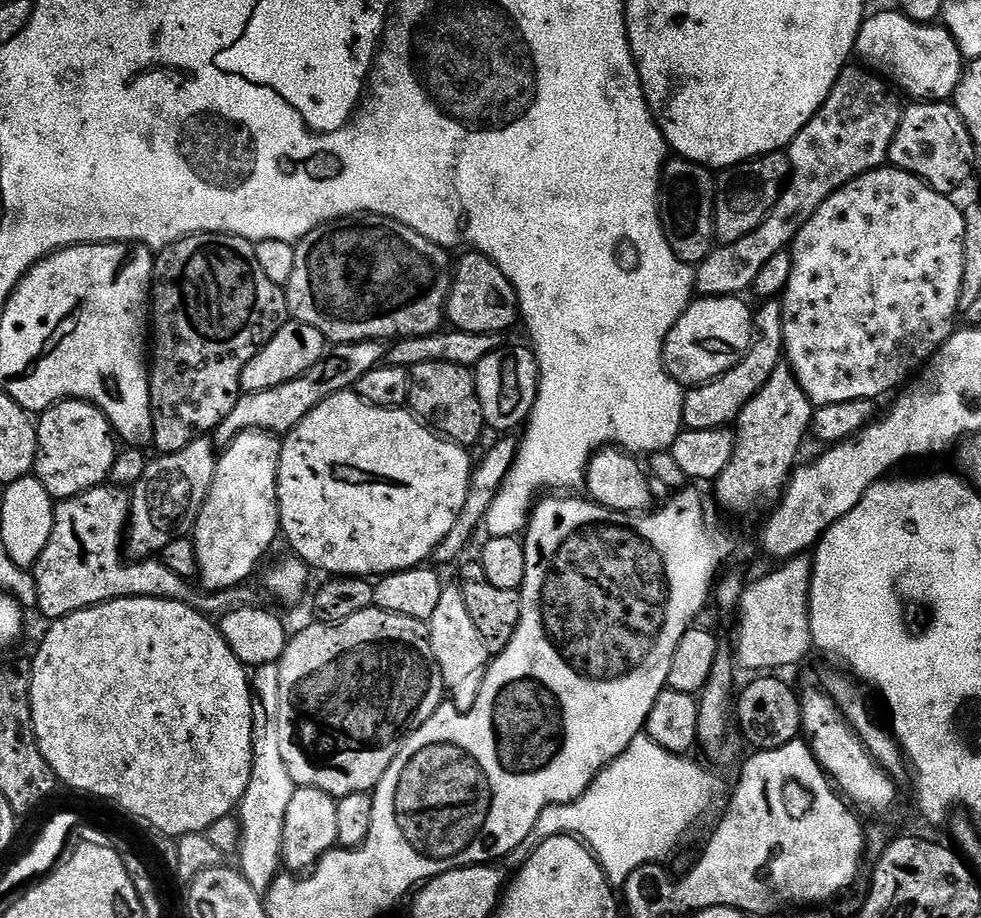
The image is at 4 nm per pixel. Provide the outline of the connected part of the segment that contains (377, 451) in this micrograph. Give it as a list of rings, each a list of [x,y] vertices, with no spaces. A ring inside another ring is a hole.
[[[354,390],[336,392],[328,396],[314,410],[298,422],[292,431],[283,437],[280,446],[280,473],[278,474],[278,502],[280,503],[280,531],[283,539],[292,543],[297,557],[308,565],[309,569],[328,572],[333,577],[358,576],[361,578],[379,578],[391,572],[401,572],[407,568],[419,568],[431,557],[433,550],[454,530],[458,522],[458,514],[462,514],[462,506],[468,497],[468,487],[472,481],[474,460],[467,447],[453,444],[441,438],[431,428],[420,423],[411,411],[404,408],[383,408],[374,406],[359,396]]]

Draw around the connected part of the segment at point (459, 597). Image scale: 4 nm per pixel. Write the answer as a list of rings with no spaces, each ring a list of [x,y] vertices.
[[[445,587],[438,607],[426,623],[430,646],[434,650],[434,662],[438,662],[438,670],[442,670],[445,689],[475,685],[490,663],[490,653],[482,634],[478,634],[478,626],[474,626],[474,618],[470,618],[470,610],[466,610],[463,591],[459,587]]]

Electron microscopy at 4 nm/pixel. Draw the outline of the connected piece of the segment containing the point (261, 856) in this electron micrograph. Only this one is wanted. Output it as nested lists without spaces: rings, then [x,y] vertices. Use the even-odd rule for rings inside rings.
[[[260,701],[252,704],[252,766],[250,783],[246,794],[240,800],[238,819],[240,821],[239,871],[244,873],[254,892],[261,896],[267,892],[282,868],[281,842],[285,826],[286,809],[295,792],[295,784],[283,761],[279,749],[278,726],[275,717],[270,716]]]

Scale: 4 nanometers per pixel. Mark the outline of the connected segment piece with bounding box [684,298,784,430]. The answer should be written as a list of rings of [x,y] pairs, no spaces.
[[[765,299],[755,309],[752,318],[752,346],[748,353],[730,370],[707,384],[689,387],[684,393],[684,428],[687,430],[714,430],[735,425],[742,410],[770,382],[770,374],[782,363],[784,356],[784,310],[779,299]]]

